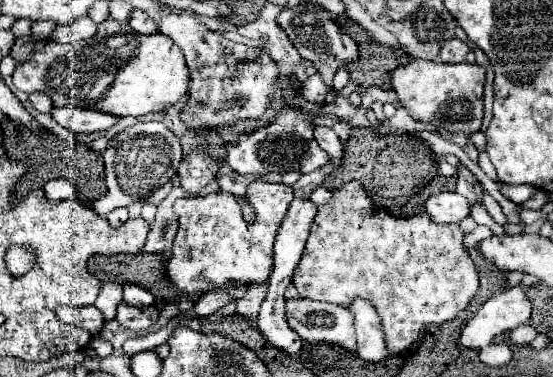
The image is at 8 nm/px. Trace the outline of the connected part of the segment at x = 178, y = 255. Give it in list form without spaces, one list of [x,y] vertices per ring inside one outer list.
[[[259,179],[249,185],[245,197],[257,212],[257,218],[251,224],[243,220],[237,198],[229,192],[213,192],[175,202],[173,209],[177,211],[179,228],[167,272],[171,272],[171,282],[181,292],[201,296],[227,282],[259,284],[269,280],[273,270],[275,232],[293,202],[293,190],[282,183]]]

